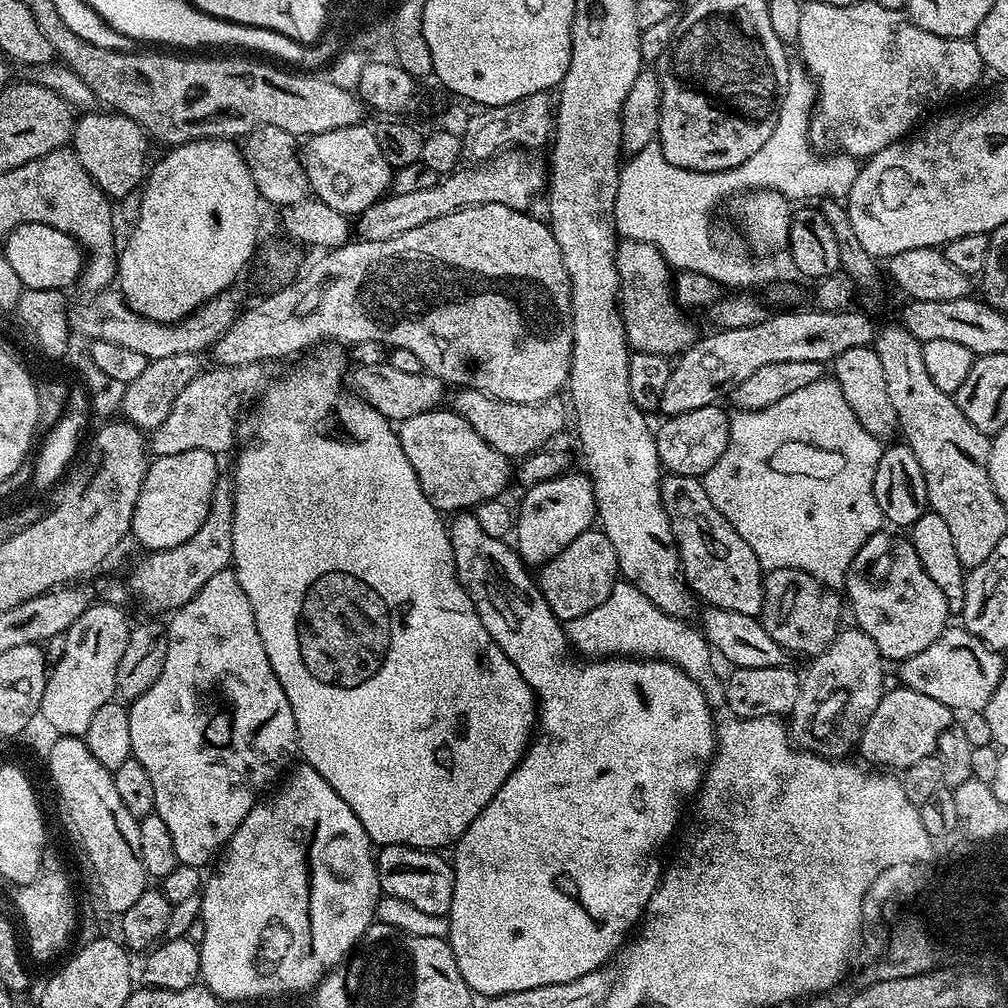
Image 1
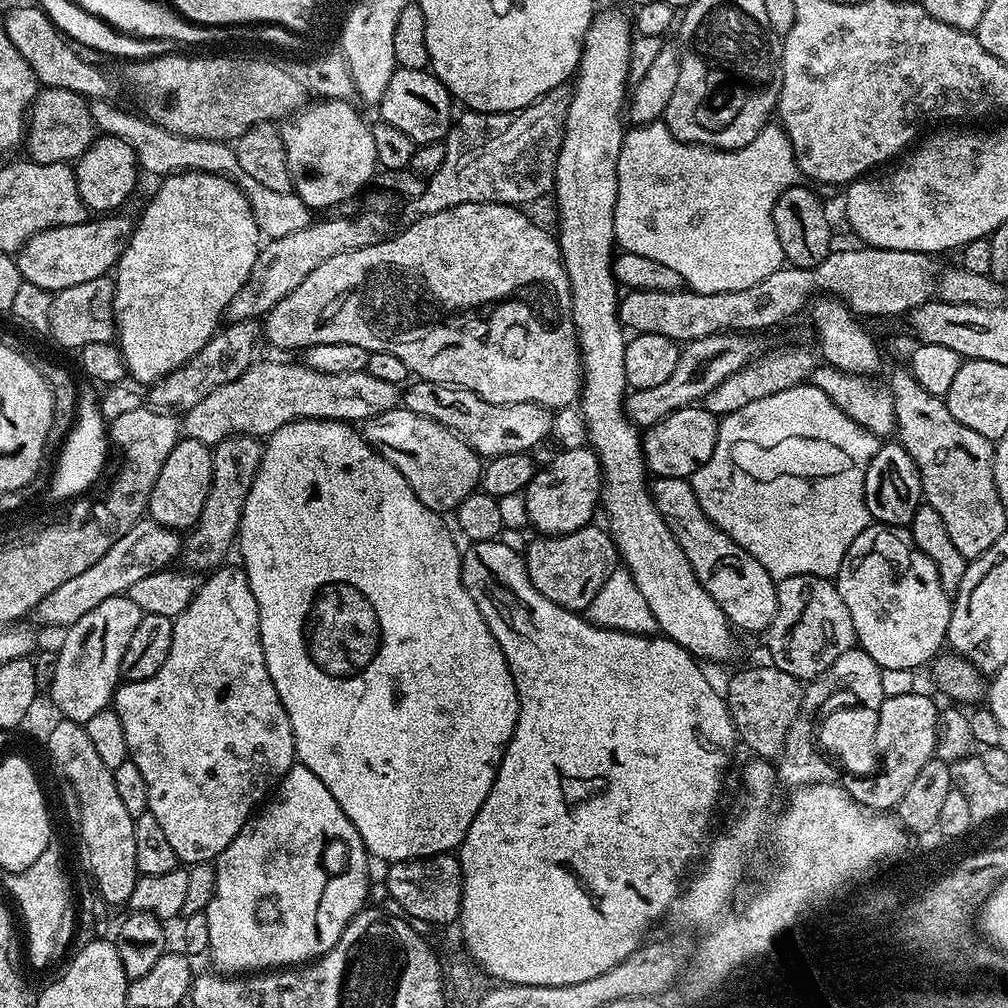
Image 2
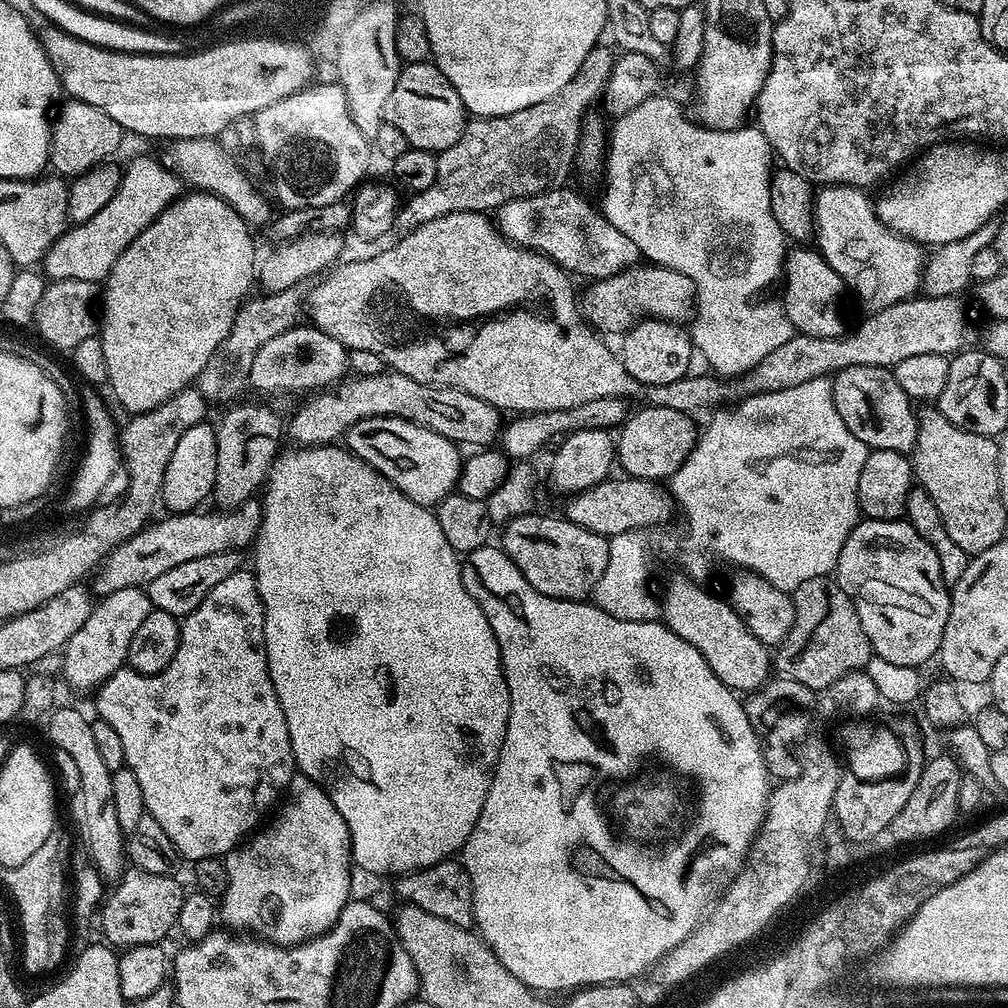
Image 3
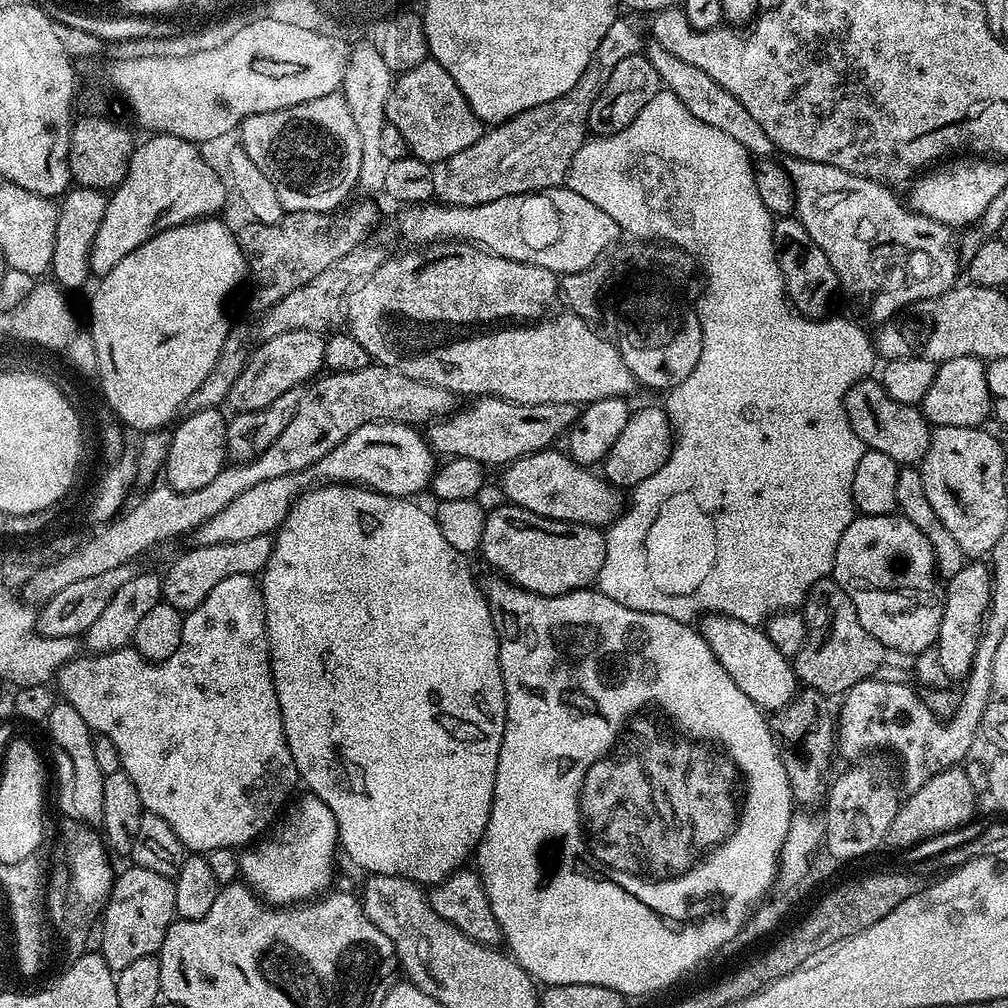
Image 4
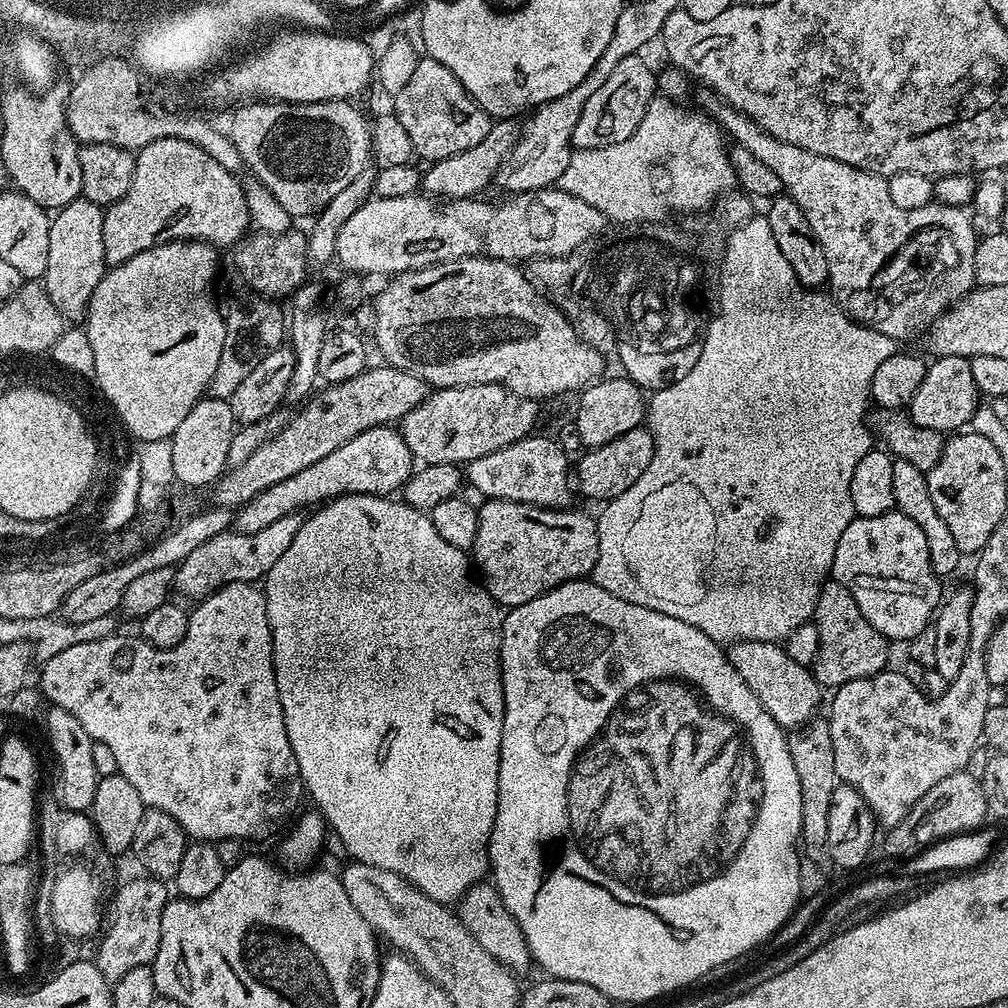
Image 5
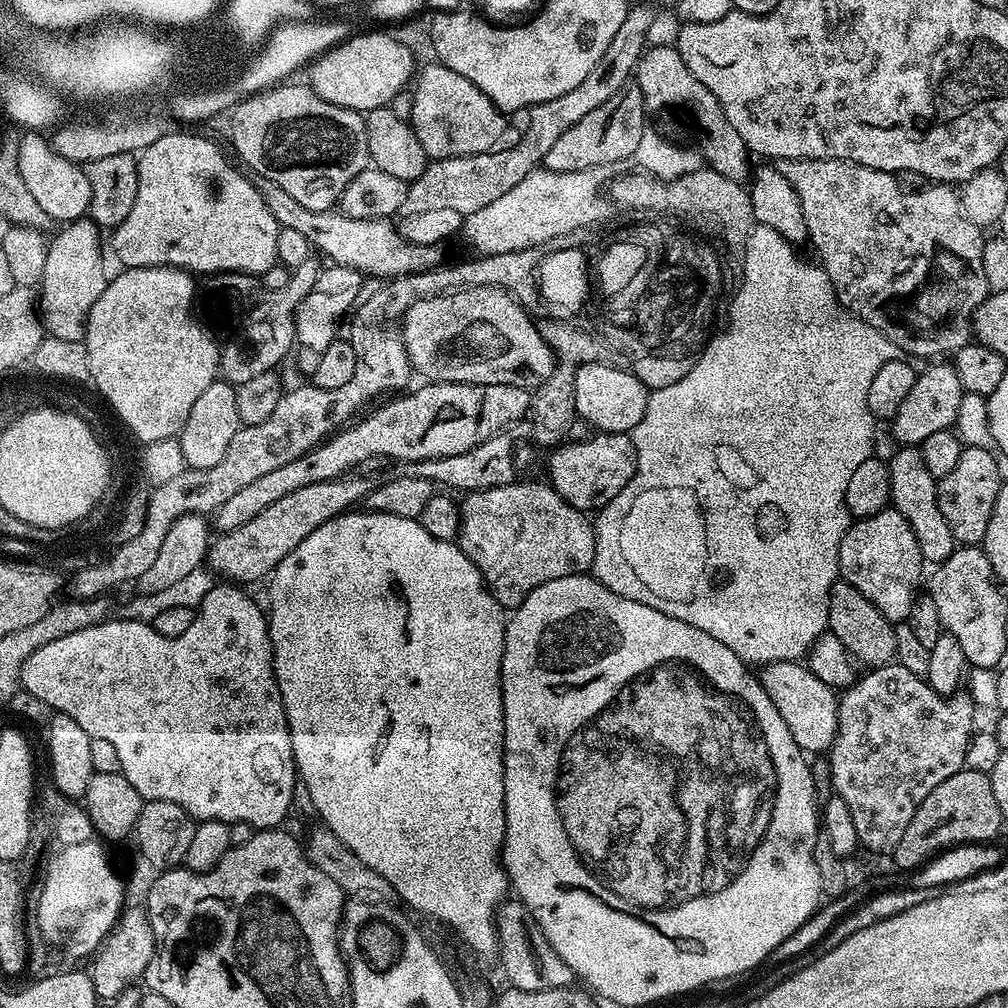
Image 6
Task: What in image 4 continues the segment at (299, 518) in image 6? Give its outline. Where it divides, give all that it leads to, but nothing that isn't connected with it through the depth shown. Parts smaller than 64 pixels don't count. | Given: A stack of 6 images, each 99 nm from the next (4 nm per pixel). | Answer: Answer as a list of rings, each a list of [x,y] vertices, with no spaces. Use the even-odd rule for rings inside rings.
[[[263,536],[262,538],[246,538],[243,542],[226,542],[218,546],[192,546],[189,552],[184,552],[168,568],[168,573],[163,573],[163,599],[170,606],[174,606],[182,614],[187,614],[192,609],[197,608],[204,601],[206,594],[222,582],[222,578],[234,578],[234,574],[246,574],[247,576],[256,576],[263,573],[264,568],[270,562],[270,554],[274,540],[272,536]]]

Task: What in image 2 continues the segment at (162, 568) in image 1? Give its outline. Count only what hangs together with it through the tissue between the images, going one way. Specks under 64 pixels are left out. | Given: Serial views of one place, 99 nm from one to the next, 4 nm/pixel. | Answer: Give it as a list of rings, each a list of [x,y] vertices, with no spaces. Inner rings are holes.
[[[227,436],[212,448],[212,481],[202,506],[200,519],[187,533],[182,544],[183,567],[196,574],[215,570],[225,563],[228,551],[233,551],[234,541],[240,531],[240,514],[246,494],[260,465],[262,444],[255,436]]]

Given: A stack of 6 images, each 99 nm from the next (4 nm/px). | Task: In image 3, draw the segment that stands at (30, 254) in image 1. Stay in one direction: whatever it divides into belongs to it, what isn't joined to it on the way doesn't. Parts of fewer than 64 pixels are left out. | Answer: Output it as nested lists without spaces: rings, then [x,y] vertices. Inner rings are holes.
[[[140,156],[137,160],[130,161],[128,169],[125,167],[120,177],[118,194],[114,194],[114,198],[110,198],[110,202],[106,206],[102,206],[102,210],[98,210],[98,214],[94,214],[94,218],[90,218],[84,224],[69,227],[53,242],[42,261],[43,275],[52,282],[81,280],[95,285],[97,282],[107,281],[114,262],[118,262],[118,258],[126,250],[126,246],[130,246],[130,242],[134,242],[134,238],[138,238],[138,234],[142,234],[142,230],[146,230],[146,226],[154,223],[162,214],[162,210],[166,210],[168,205],[185,191],[185,188],[185,182],[162,160],[160,162],[152,156]]]

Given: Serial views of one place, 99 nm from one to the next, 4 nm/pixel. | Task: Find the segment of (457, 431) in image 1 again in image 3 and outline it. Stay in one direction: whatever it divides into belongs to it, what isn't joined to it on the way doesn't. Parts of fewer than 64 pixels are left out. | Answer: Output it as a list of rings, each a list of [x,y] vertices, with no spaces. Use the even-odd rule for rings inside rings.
[[[375,416],[358,421],[354,426],[350,426],[350,430],[346,434],[346,447],[349,452],[362,458],[362,462],[366,462],[374,470],[378,470],[378,474],[382,474],[394,487],[402,490],[402,494],[406,494],[414,502],[425,506],[439,504],[442,498],[452,495],[460,482],[461,449],[442,434],[418,426],[414,422],[406,422],[402,418]]]

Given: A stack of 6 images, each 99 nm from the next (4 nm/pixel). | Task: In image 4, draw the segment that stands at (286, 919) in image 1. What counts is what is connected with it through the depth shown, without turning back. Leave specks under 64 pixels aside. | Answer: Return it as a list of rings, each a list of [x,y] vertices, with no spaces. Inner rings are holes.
[[[304,794],[294,804],[283,813],[284,821],[282,816],[279,823],[263,839],[245,847],[239,853],[243,883],[261,901],[272,906],[295,906],[327,893],[330,888],[328,883],[332,880],[332,859],[336,852],[338,856],[336,819],[330,806],[326,806],[322,798],[311,794]]]

